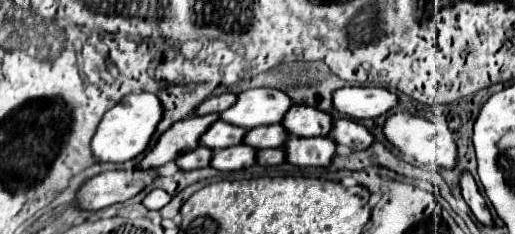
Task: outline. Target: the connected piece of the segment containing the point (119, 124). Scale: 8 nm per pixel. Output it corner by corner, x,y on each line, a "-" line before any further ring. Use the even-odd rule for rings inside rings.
139,92
139,94
127,94
117,106
113,106
109,112
105,112
103,120
97,126
97,132
91,140
91,152
99,162
127,162
133,160
137,154
141,154
151,134
155,132
157,122
161,120
161,102
155,94

